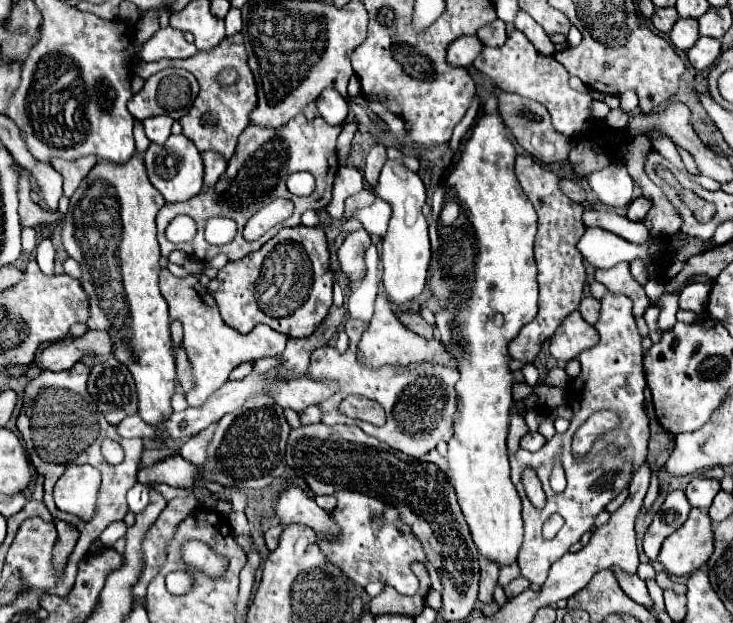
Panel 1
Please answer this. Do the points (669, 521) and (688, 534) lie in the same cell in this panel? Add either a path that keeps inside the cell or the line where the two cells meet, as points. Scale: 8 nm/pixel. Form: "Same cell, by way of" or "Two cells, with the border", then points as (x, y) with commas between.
Two cells, with the border (657, 559), (664, 540), (684, 525), (693, 507)

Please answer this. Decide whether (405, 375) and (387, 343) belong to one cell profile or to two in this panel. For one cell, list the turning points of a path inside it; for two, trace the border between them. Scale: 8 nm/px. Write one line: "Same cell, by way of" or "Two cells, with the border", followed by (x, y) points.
Two cells, with the border (355, 344), (359, 363), (368, 368), (409, 366), (419, 363), (444, 365)

